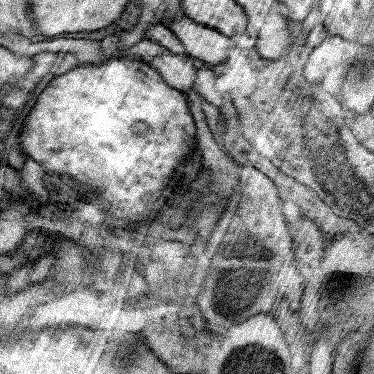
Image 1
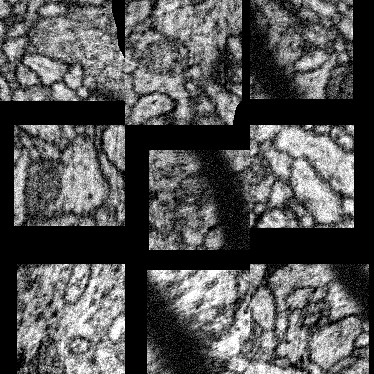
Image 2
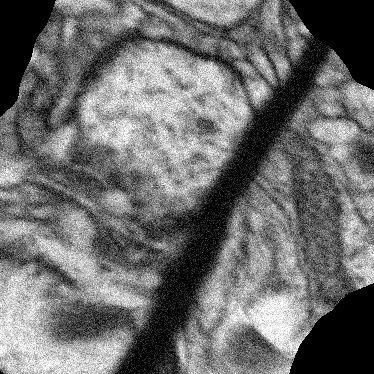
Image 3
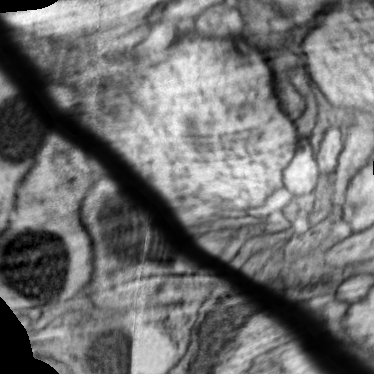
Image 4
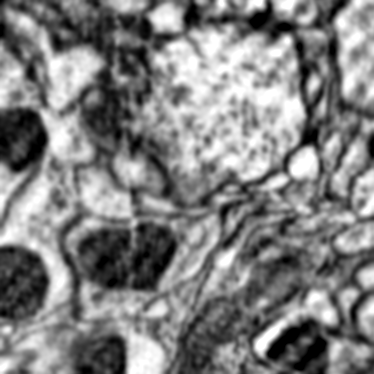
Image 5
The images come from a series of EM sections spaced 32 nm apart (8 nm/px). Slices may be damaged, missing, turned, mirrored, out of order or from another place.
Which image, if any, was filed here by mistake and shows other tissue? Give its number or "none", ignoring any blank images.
2

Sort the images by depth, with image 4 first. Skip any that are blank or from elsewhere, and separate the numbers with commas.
4, 5, 3, 1

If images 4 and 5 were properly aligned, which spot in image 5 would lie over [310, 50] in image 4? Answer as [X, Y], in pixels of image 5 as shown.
[336, 26]

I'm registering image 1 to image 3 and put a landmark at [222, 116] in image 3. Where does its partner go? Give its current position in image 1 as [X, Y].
[147, 109]

